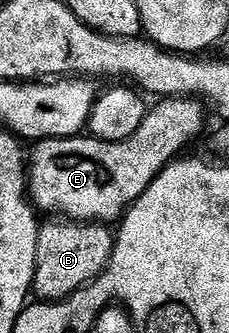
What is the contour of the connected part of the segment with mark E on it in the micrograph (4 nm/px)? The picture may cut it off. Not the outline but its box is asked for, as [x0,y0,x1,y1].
[29,99,205,225]

